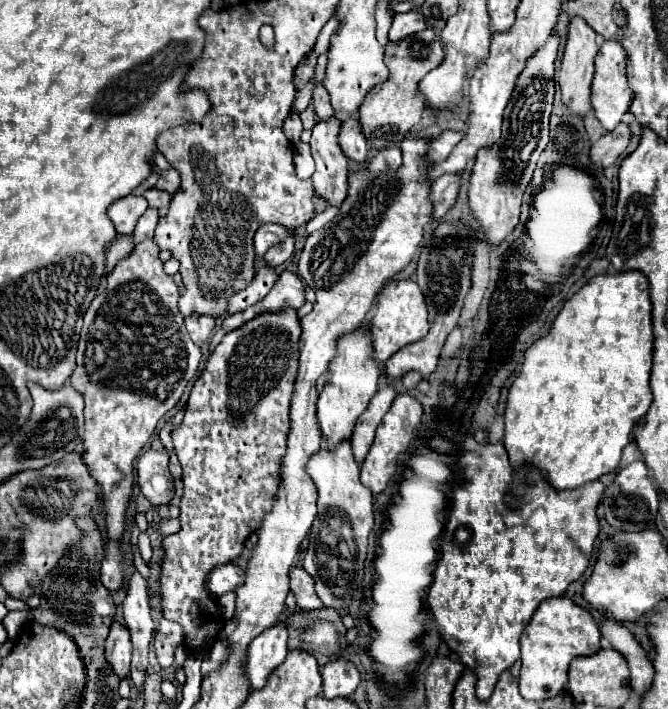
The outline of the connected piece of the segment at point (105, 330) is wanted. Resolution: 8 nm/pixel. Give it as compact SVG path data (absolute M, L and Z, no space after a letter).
M148 238L146 242L138 242L130 258L122 260L114 272L108 276L102 292L96 294L90 308L84 314L84 326L80 334L80 346L76 356L76 370L70 378L72 386L82 392L86 400L84 416L86 416L86 434L84 434L84 452L82 460L86 462L90 476L100 486L100 500L104 504L106 532L108 540L104 544L104 558L100 568L100 582L110 590L120 590L124 582L124 558L120 552L120 540L124 534L124 518L126 508L132 496L132 470L134 460L140 450L146 446L150 436L154 434L158 422L178 404L186 384L194 378L200 368L202 350L196 346L186 328L184 318L178 310L178 286L170 274L164 272L164 264L158 258L158 244Z

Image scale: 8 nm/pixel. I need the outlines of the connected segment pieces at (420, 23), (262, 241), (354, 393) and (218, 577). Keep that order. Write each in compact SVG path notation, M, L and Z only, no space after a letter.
M410 10L406 14L394 14L394 22L390 28L390 40L408 38L426 28L426 22L418 10Z
M262 224L254 234L254 252L256 256L266 254L266 250L288 238L288 228L278 224Z
M358 328L354 332L342 334L336 342L336 356L328 366L328 380L318 398L318 420L322 428L322 436L328 442L328 448L338 446L344 438L352 436L352 428L358 416L366 410L370 398L378 390L378 378L382 374L380 364L372 356L372 334L366 328Z
M234 564L218 566L210 572L210 592L216 598L220 598L222 594L226 594L230 590L236 590L242 582L244 582L244 572Z

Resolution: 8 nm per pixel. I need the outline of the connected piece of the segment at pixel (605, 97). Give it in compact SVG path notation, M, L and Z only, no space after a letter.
M606 40L596 56L596 74L592 82L592 108L596 118L608 132L612 132L622 122L622 116L630 110L632 98L634 98L634 92L630 90L626 80L626 52L618 42Z

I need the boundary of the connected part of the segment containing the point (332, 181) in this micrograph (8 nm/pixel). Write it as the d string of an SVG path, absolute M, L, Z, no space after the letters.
M320 120L312 128L312 158L316 162L316 170L312 174L314 192L326 200L330 206L340 206L346 198L348 190L348 158L342 154L338 146L340 120Z

